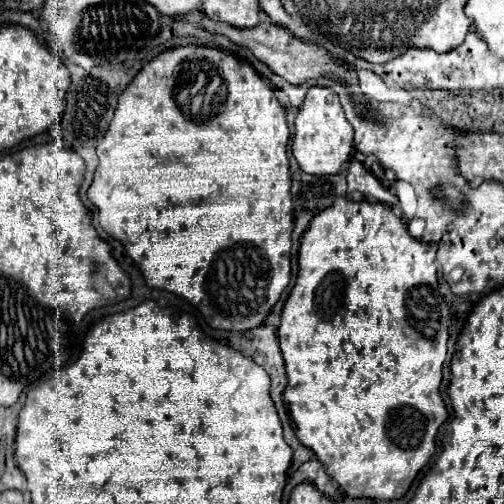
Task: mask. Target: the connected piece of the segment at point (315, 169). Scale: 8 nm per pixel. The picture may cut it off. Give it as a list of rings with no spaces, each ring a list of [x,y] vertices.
[[[313,86],[307,92],[303,106],[295,118],[295,140],[293,156],[299,162],[301,170],[315,176],[337,174],[343,164],[351,158],[353,150],[353,126],[347,122],[337,94],[331,88]]]

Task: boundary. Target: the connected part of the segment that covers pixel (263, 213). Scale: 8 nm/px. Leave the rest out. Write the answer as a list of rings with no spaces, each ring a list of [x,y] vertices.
[[[205,46],[171,48],[159,54],[157,58],[153,58],[149,64],[145,64],[143,70],[133,78],[133,82],[123,90],[115,116],[103,138],[103,144],[99,144],[97,148],[99,168],[95,172],[91,188],[87,190],[87,198],[99,212],[101,228],[111,238],[117,238],[123,244],[125,252],[139,266],[151,288],[167,290],[171,294],[185,298],[203,314],[205,322],[215,330],[247,332],[263,324],[265,316],[271,312],[271,308],[281,298],[283,290],[291,280],[289,250],[291,250],[291,232],[293,232],[293,208],[291,208],[293,202],[289,196],[291,174],[289,174],[287,142],[289,142],[289,128],[285,120],[285,110],[275,98],[269,82],[263,76],[259,76],[253,66],[217,48],[205,48]]]

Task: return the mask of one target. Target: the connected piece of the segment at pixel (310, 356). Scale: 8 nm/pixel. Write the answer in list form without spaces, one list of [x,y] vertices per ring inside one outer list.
[[[337,198],[335,204],[313,218],[307,232],[301,238],[299,248],[299,274],[297,282],[287,298],[281,314],[279,326],[279,346],[285,358],[285,372],[289,384],[283,394],[283,402],[295,424],[295,434],[309,450],[315,452],[325,472],[339,484],[339,488],[351,498],[377,498],[377,500],[397,500],[407,494],[413,480],[421,468],[429,462],[435,452],[435,434],[439,426],[447,420],[447,408],[439,394],[439,384],[443,380],[443,362],[447,354],[447,306],[437,290],[437,246],[415,240],[403,220],[393,214],[389,206],[355,202],[349,198]]]

